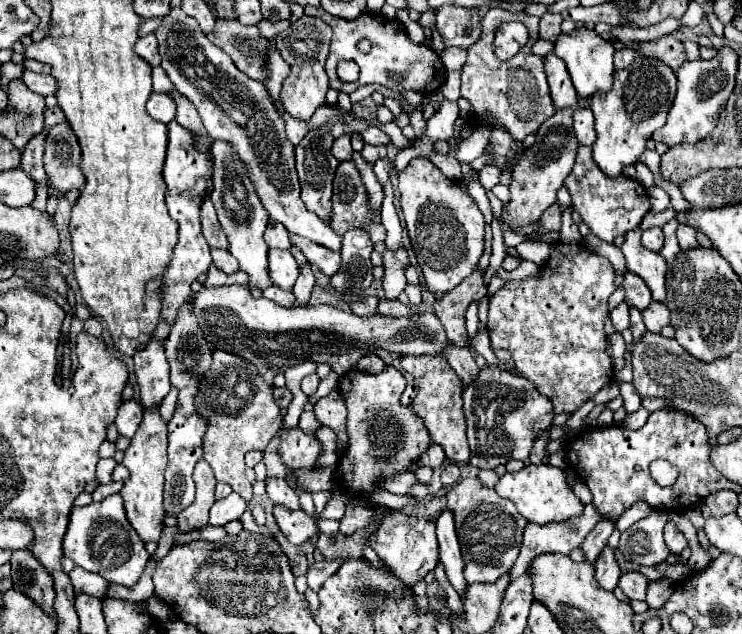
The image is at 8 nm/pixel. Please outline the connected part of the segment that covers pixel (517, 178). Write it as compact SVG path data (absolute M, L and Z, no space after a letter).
M588 98L580 100L576 106L568 106L562 110L556 110L552 118L548 118L536 132L536 144L530 146L528 154L518 162L518 166L512 172L512 182L510 182L510 194L512 200L504 208L504 220L508 222L510 228L516 226L528 226L540 218L540 214L556 202L556 192L564 184L564 178L572 172L576 150L578 150L578 140L572 128L572 116L576 110L588 108Z

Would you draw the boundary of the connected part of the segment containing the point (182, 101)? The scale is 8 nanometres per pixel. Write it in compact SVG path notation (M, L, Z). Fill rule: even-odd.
M170 90L168 94L176 102L176 122L180 122L182 126L188 126L190 130L196 130L196 134L200 134L200 140L204 144L212 144L212 140L204 134L204 126L200 126L200 116L196 114L196 108L192 106L192 102L188 102L188 98L184 98L176 90Z

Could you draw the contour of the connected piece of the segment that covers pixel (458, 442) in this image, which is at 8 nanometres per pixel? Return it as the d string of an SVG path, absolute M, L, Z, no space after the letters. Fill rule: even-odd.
M402 356L400 366L418 382L418 394L412 400L410 408L424 422L432 442L444 448L448 460L468 462L470 448L466 440L466 418L462 410L462 380L458 378L458 374L452 370L444 356Z

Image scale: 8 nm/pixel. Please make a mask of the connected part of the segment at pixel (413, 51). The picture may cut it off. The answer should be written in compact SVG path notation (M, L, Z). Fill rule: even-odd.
M306 6L304 14L306 16L318 16L326 24L336 24L332 28L334 34L332 34L332 42L330 42L330 54L328 54L328 60L326 60L328 82L330 82L330 88L334 88L336 92L350 94L358 86L364 86L364 84L378 84L378 86L386 86L386 88L394 90L394 84L386 74L388 70L396 70L404 76L402 84L398 84L399 92L412 90L420 92L420 94L432 94L432 92L440 90L440 86L444 84L446 68L444 68L440 56L426 44L414 44L410 40L410 36L406 34L406 30L398 22L394 22L390 18L384 18L380 14L368 14L368 12L360 14L360 18L356 18L354 22L340 22L340 20L332 18L330 14L324 14L324 10L320 10L320 6L316 6L316 8ZM360 40L370 40L372 50L368 54L362 54L358 50ZM340 60L354 60L360 66L360 78L354 84L344 84L336 78L336 62L340 62Z

